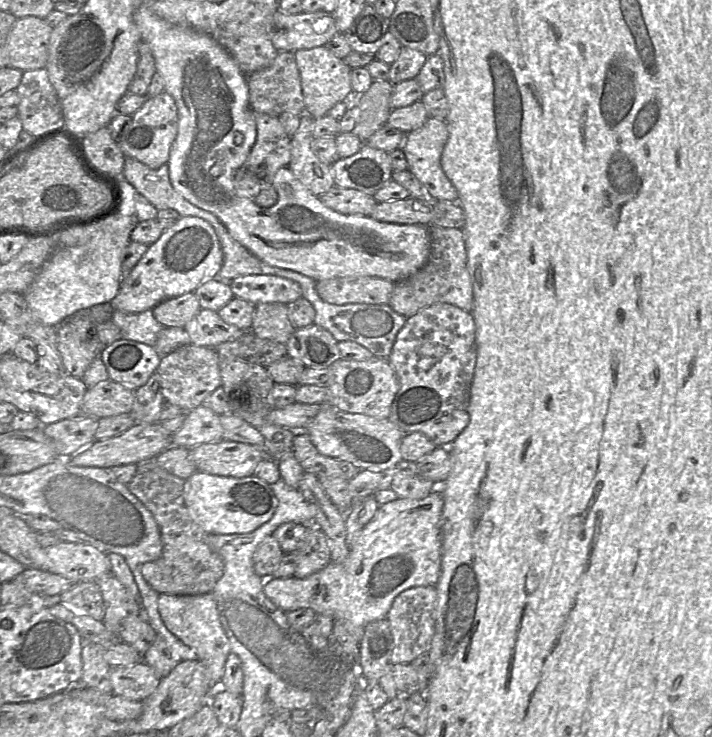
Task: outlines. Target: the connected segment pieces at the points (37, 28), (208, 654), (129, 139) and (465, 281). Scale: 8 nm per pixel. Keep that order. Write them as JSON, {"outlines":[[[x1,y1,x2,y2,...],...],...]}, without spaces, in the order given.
{"outlines":[[[17,18,7,38,7,67,23,72,45,68,52,29,44,19]],[[212,593,201,595,160,594,158,611,166,628,185,645,197,653,197,659,206,668,212,693,220,685,230,644,222,628,216,601]],[[163,91,157,96,146,97,144,104,132,115,131,124,118,142,125,157,132,157,152,169,168,162,170,150,178,132,178,109,174,98]],[[433,224,424,226,428,227,430,237,428,259,416,273,394,283,388,305,406,318,437,303,452,304,470,312,473,306,473,287,467,268,467,250,462,230]]]}

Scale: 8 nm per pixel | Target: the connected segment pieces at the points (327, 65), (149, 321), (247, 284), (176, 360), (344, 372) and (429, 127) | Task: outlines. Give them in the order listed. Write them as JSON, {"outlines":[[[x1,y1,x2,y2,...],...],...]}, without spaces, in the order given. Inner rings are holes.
{"outlines":[[[324,46,301,49,296,52,295,60,301,77,305,113,313,118,325,116,337,103,352,100,353,90,350,81,351,68,332,54]],[[152,309,139,313,114,310,111,321,120,329,122,338,152,347,159,331,164,327,154,318]],[[245,275,229,282,234,297,260,303,288,304,302,297,302,289,293,280,274,275]],[[190,343,161,355,156,369,160,389,164,401,178,406,182,411,190,411,199,407,203,400,215,389,221,386,219,355,214,348,196,346]],[[372,357,365,361,338,359,330,366,329,405,338,409,368,415,377,419,388,418,391,404,399,388,397,375,387,358]],[[428,118,421,127,407,133,401,149,408,162,407,170,412,172,421,182,426,189,428,198,435,201,457,202,458,192,441,166,441,154,448,136,448,128,444,119]]]}

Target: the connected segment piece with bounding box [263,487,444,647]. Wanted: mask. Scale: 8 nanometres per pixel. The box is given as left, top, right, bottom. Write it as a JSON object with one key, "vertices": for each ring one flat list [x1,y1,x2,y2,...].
{"vertices":[[436,487,422,499,397,498,379,505,373,518,352,538,349,554,342,562,332,560,323,569,305,577,269,577,264,582,265,595,281,610,291,612,310,608,316,615,328,616,333,620,333,631,326,637,333,646,358,646,365,626,387,617,396,596,416,586,435,585,441,573,442,534,441,519,443,496]]}

